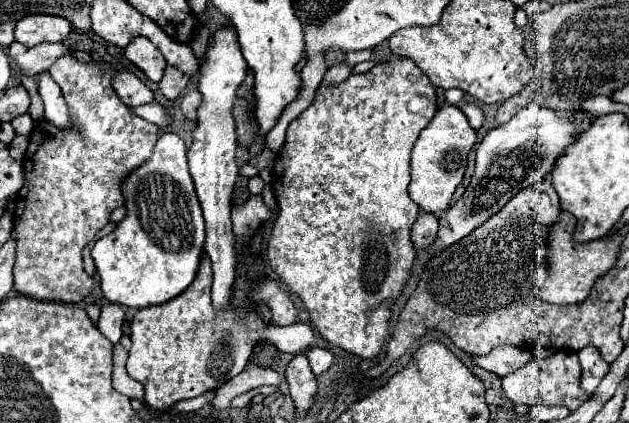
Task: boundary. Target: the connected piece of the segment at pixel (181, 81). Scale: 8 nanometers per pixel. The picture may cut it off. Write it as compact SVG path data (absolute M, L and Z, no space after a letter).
M165 67L165 75L163 75L163 79L159 81L159 87L161 87L161 91L163 91L163 95L165 97L169 97L169 99L177 99L179 97L179 91L183 91L185 87L187 87L187 83L189 83L189 79L187 79L187 75L183 75L181 71L177 71L175 67Z

